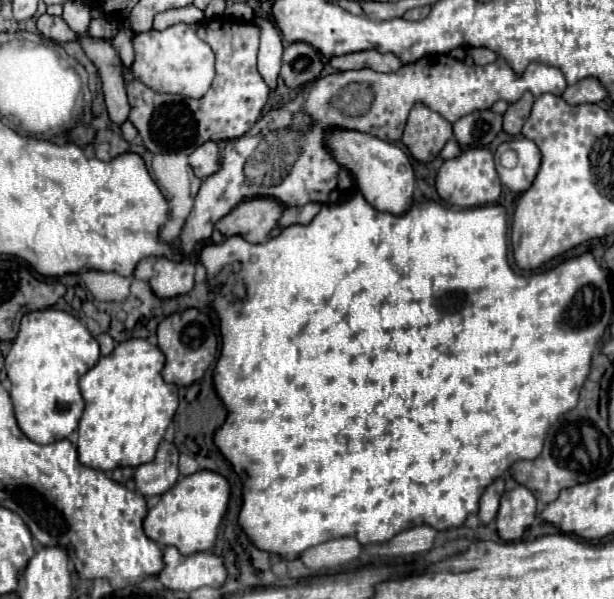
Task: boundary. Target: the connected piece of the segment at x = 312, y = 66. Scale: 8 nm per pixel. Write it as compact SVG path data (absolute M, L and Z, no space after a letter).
M293 42L291 46L285 48L281 78L289 88L299 88L305 86L307 82L313 82L315 78L319 78L321 70L323 70L321 54L311 44Z

